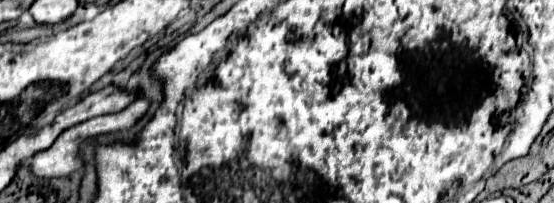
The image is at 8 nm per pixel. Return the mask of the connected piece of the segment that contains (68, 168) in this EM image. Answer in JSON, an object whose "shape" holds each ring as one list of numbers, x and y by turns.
{"shape":[[139,98,137,102,133,102,131,106,127,106,127,108,121,110,121,112,97,116,97,118,93,118,93,120,81,122,81,124,77,124,77,126,65,130,65,134,61,134,61,136,57,138,57,142,55,142,49,150,45,150,45,152,41,152,41,154,35,154,35,158,31,160,31,170,33,170,33,174,39,176,39,178,53,178,53,176,69,176,69,174,81,170,85,164,83,164,83,160,79,158,79,148,81,148,81,144,83,144,85,140,97,138,97,136,101,136,101,134,111,134,111,132,129,130,129,128,133,128,133,126,147,114,147,110,149,110,149,100]]}

